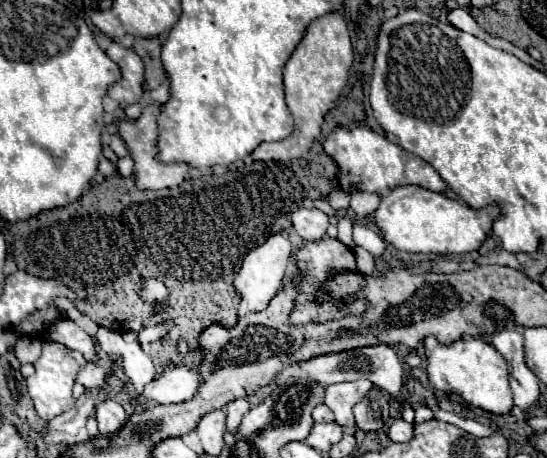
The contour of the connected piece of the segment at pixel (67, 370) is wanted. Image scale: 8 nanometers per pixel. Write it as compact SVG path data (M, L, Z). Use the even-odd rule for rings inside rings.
M44 341L44 347L42 347L42 355L40 359L34 363L36 367L36 373L30 375L26 381L28 381L28 393L34 401L34 407L38 411L38 415L46 421L54 419L56 415L68 411L72 405L74 405L74 399L72 399L72 387L76 383L76 371L78 371L78 365L76 361L66 353L66 347L60 345L60 343L46 343Z

